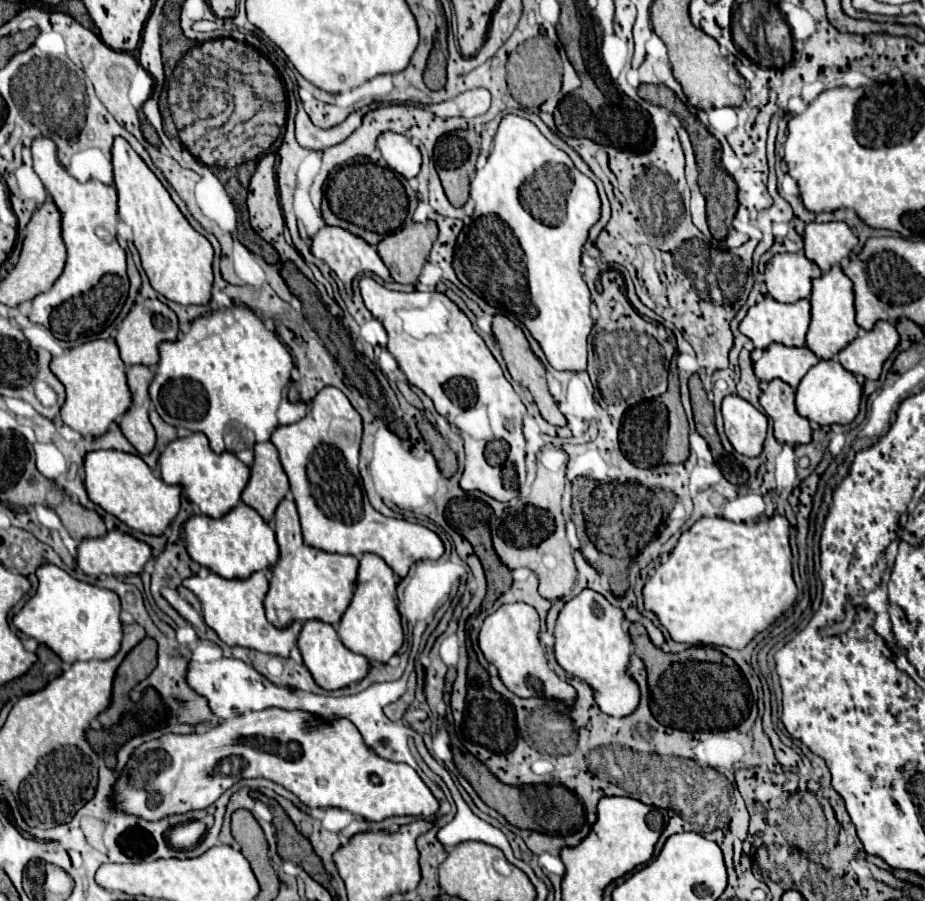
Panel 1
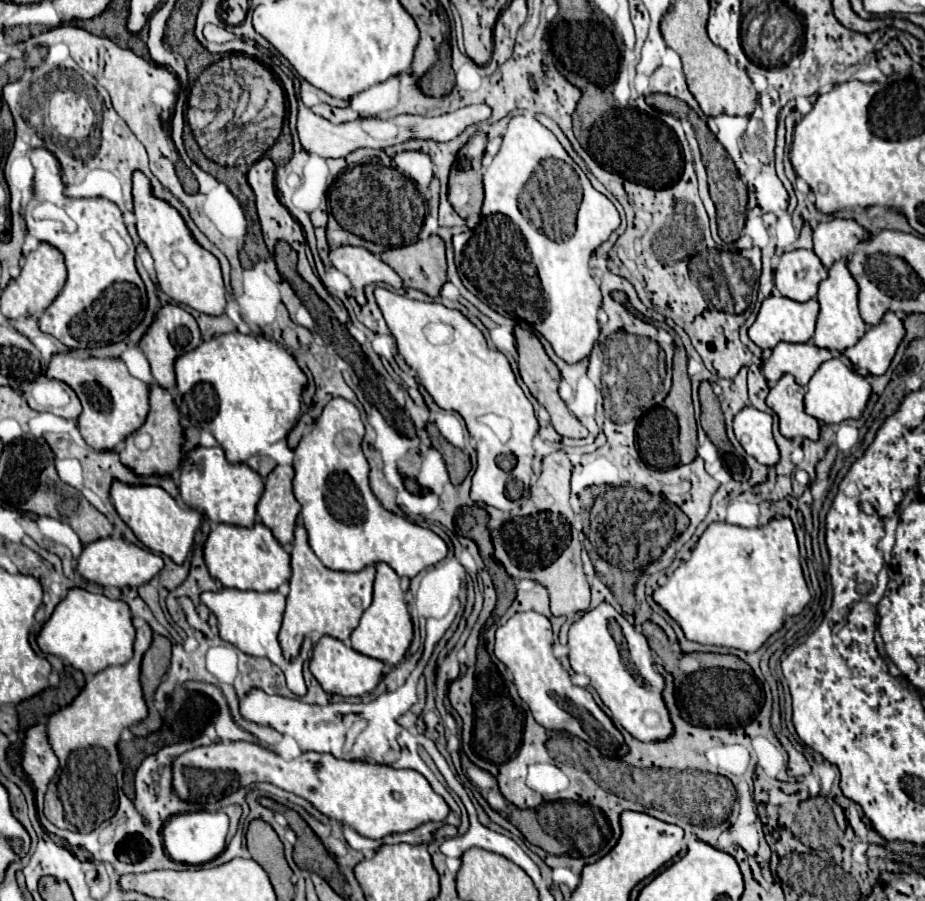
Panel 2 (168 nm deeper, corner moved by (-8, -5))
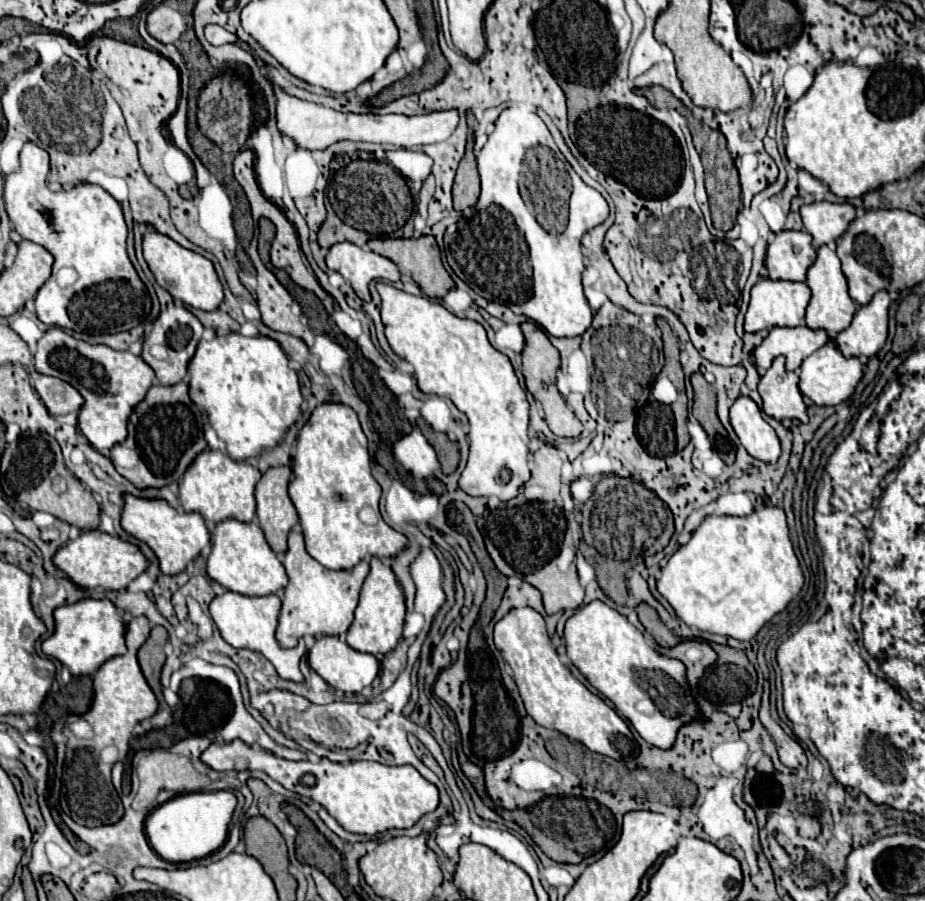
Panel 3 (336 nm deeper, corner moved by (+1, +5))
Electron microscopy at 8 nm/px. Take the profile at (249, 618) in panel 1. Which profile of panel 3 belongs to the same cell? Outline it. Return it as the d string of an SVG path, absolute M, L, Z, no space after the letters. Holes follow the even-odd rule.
M225 592L223 596L217 596L211 606L211 618L215 620L217 628L221 630L221 636L235 648L247 648L253 652L263 654L277 670L277 674L285 680L293 680L293 682L303 682L303 674L299 670L299 662L305 654L305 646L303 642L297 648L281 648L277 638L275 638L275 630L277 630L277 618L279 618L279 610L281 610L281 600L279 596L271 594L271 596L243 596L243 594L235 594L235 592Z

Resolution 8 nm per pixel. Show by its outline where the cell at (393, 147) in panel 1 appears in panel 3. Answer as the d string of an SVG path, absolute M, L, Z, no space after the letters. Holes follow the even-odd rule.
M393 150L387 152L387 160L411 182L423 182L431 174L433 160L423 152L413 150Z

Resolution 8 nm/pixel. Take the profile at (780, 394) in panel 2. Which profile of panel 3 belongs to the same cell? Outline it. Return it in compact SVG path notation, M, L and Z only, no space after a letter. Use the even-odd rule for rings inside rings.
M779 356L759 382L759 394L763 398L763 410L777 420L797 418L807 422L807 406L798 388L799 377L785 370L785 358Z

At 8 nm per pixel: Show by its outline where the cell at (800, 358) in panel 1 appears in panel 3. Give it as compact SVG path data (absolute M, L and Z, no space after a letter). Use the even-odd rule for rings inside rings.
M775 326L769 336L755 348L755 362L759 368L769 368L773 358L783 354L787 358L787 370L797 370L801 362L827 344L829 336L825 330L811 330L807 326L779 328Z

